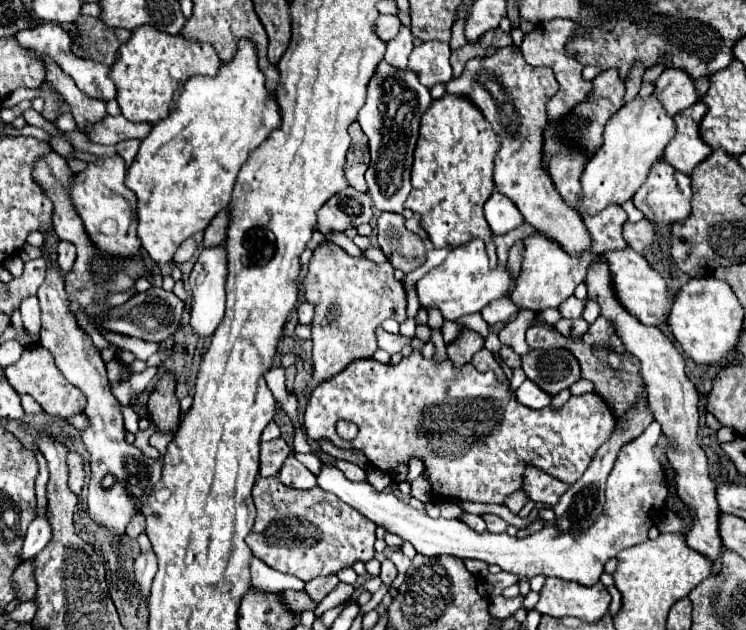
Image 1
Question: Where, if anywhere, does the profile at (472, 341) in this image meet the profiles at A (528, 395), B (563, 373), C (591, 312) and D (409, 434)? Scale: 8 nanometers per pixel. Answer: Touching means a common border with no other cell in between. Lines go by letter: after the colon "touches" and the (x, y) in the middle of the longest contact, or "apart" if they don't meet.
A: apart
B: apart
C: apart
D: touches (456, 366)

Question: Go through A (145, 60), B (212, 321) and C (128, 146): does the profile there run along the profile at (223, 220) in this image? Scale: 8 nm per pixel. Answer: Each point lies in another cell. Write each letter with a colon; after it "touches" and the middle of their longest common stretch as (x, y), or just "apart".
A: apart
B: touches (212, 246)
C: apart

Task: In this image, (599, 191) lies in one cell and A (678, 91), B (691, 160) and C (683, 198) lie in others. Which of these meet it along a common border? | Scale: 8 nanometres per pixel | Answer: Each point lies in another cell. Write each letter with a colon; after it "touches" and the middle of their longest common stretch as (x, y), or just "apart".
A: touches (662, 105)
B: touches (672, 138)
C: touches (647, 177)

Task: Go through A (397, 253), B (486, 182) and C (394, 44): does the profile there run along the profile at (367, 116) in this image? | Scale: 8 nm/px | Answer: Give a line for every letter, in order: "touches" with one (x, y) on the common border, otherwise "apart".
A: touches (391, 212)
B: touches (413, 153)
C: touches (393, 65)

